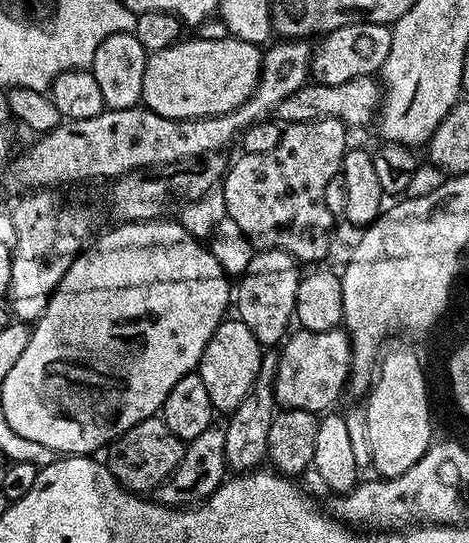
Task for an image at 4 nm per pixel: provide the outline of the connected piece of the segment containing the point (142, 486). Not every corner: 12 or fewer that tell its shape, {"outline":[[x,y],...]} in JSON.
{"outline":[[163,417],[107,447],[116,483],[141,496],[178,468],[185,443]]}

